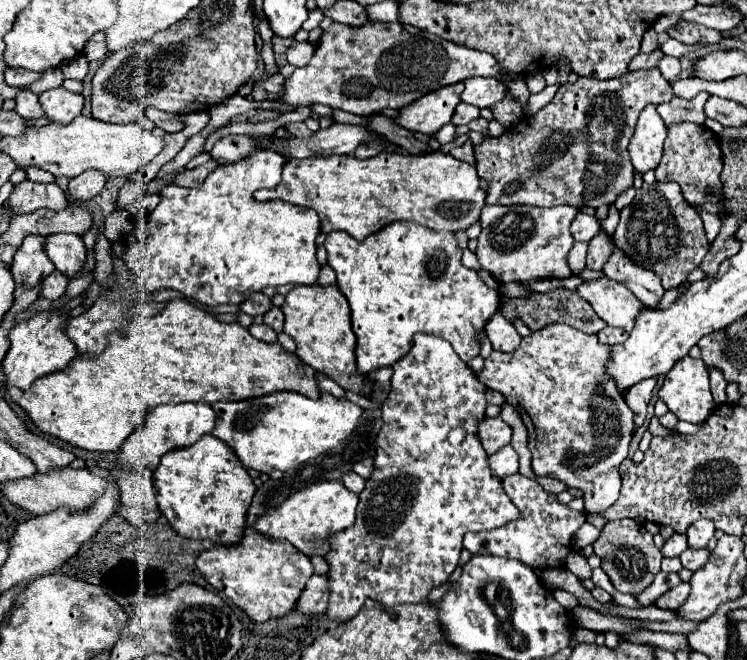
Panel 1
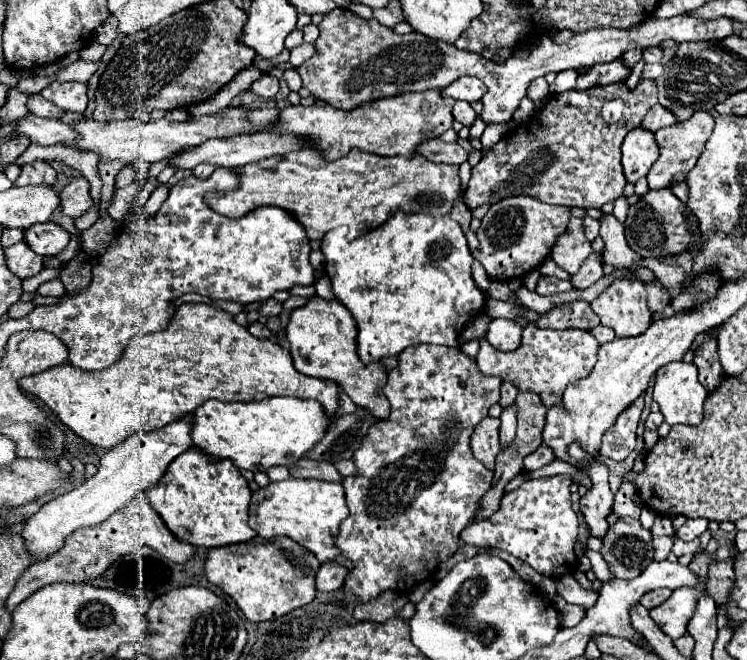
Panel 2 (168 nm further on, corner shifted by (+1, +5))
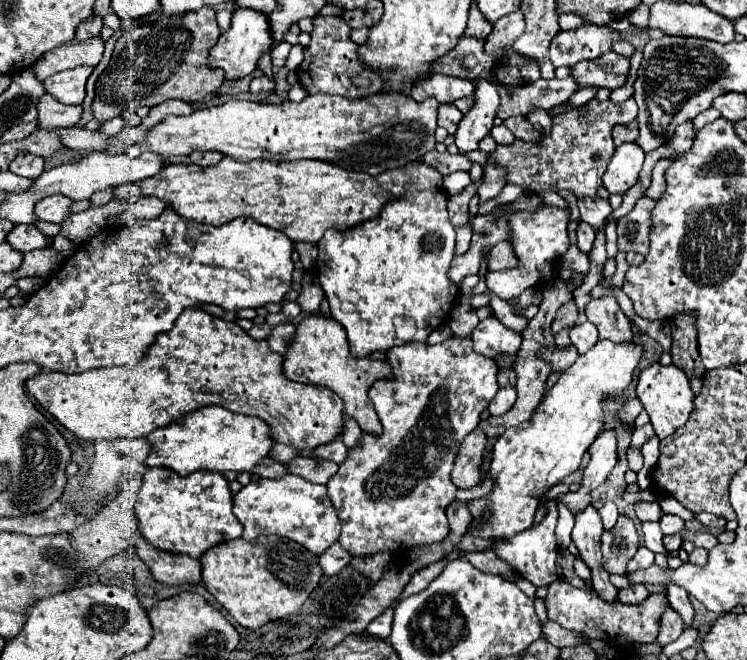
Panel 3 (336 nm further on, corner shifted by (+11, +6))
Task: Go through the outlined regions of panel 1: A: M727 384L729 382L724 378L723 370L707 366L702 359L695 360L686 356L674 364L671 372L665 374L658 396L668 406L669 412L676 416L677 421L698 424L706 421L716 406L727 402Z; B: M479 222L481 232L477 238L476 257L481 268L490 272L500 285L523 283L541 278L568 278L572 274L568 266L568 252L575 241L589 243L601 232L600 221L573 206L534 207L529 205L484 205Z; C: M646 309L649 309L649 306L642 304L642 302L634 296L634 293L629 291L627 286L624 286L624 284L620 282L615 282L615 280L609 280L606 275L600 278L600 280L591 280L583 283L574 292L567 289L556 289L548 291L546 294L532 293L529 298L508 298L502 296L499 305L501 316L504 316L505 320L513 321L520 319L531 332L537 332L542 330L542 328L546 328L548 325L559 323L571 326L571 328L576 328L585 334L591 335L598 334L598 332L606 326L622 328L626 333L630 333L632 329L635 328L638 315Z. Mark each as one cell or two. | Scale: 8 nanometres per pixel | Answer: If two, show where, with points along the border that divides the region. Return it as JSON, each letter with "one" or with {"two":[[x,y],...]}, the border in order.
{"A":{"two":[[707,366],[709,391],[716,405]]},"B":{"two":[[580,211],[570,224],[570,233],[575,240]]},"C":{"two":[[574,291],[589,303],[592,310],[607,325]]}}

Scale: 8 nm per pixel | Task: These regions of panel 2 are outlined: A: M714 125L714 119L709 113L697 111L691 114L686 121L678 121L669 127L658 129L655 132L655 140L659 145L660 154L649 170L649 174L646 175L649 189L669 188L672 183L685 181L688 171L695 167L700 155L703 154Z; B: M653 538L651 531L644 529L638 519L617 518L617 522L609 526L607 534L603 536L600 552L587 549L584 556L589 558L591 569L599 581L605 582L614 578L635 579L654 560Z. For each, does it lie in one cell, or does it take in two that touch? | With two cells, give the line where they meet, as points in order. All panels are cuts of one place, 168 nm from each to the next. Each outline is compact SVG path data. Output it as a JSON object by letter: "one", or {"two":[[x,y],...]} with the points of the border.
{"A":"one","B":{"two":[[600,552],[599,554],[614,577]]}}

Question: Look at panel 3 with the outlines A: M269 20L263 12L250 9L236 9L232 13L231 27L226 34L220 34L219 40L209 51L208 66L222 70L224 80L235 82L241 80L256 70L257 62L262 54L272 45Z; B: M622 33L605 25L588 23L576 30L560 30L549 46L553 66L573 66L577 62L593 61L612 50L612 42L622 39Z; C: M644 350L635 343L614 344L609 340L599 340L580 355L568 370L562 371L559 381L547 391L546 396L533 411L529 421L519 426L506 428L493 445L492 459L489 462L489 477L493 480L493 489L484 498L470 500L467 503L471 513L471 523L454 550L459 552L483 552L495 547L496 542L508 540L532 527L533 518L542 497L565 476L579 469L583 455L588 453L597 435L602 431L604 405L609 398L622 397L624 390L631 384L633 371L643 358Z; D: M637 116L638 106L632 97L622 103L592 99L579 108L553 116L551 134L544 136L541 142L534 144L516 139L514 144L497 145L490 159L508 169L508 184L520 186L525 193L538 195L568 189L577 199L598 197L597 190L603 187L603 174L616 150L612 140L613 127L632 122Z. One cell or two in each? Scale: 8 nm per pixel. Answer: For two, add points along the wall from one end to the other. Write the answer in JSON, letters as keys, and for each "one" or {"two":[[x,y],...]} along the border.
{"A":"one","B":"one","C":"one","D":"one"}

